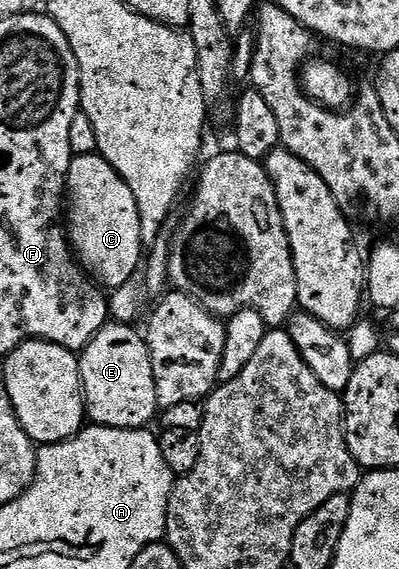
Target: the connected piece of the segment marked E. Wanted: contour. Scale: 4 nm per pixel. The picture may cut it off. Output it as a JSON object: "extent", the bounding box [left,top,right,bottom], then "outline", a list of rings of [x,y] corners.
{"extent":[78,322,160,429],"outline":[[[108,322],[93,336],[90,343],[83,348],[78,356],[79,378],[83,381],[83,397],[85,400],[85,415],[92,424],[101,427],[120,427],[121,429],[143,429],[160,410],[157,401],[157,385],[153,381],[153,365],[151,354],[147,348],[146,338],[135,332],[134,326]]]}

